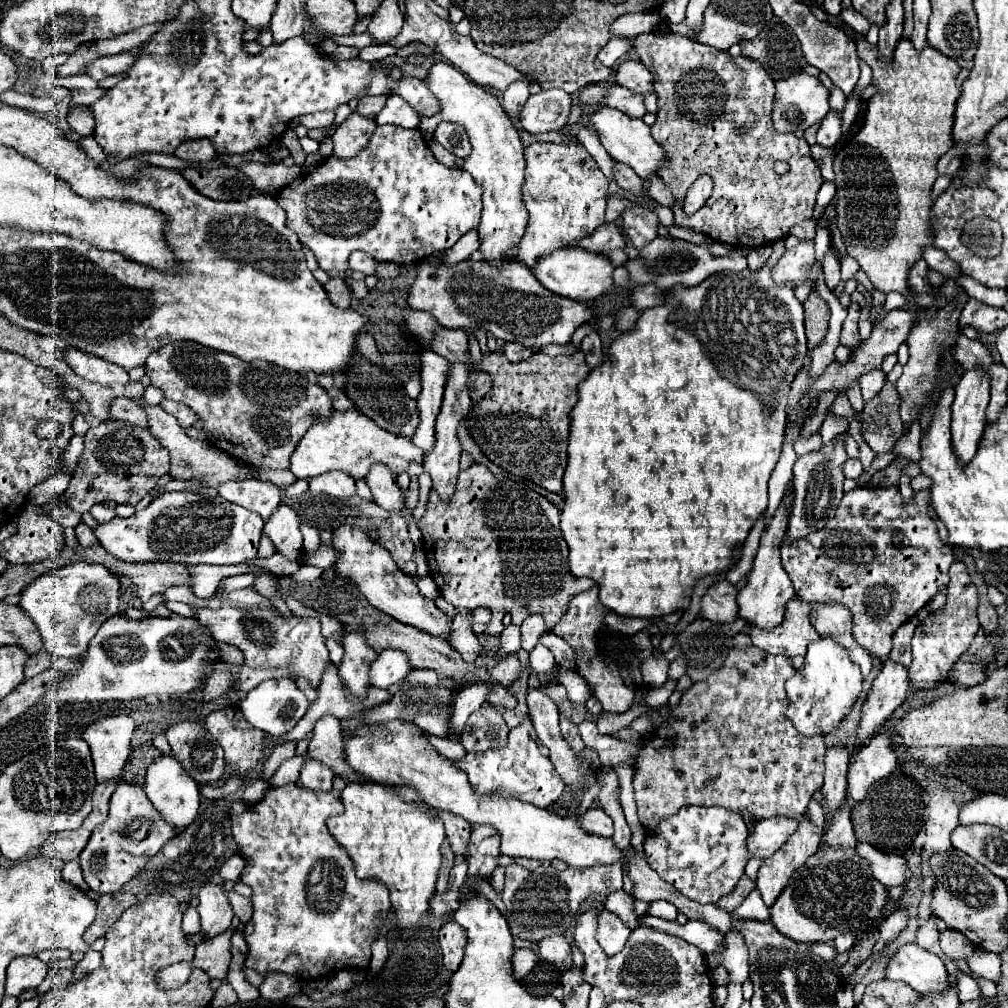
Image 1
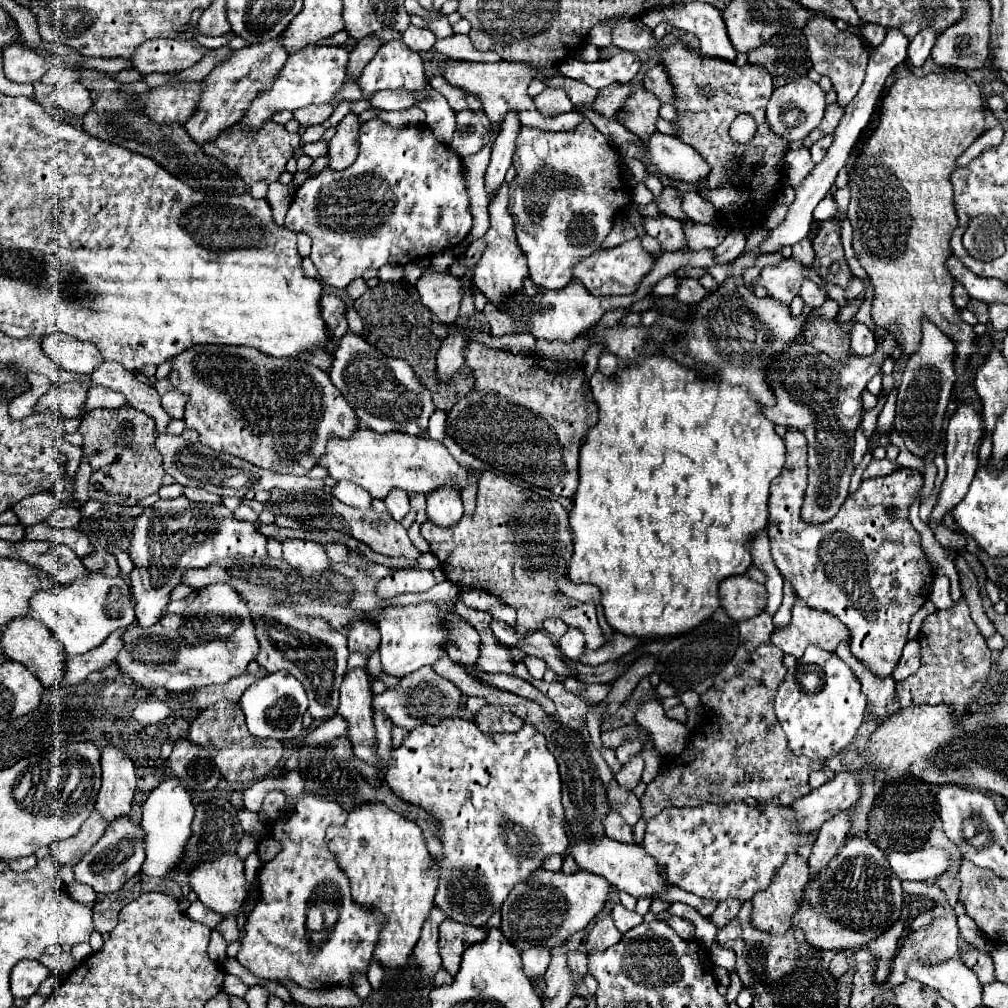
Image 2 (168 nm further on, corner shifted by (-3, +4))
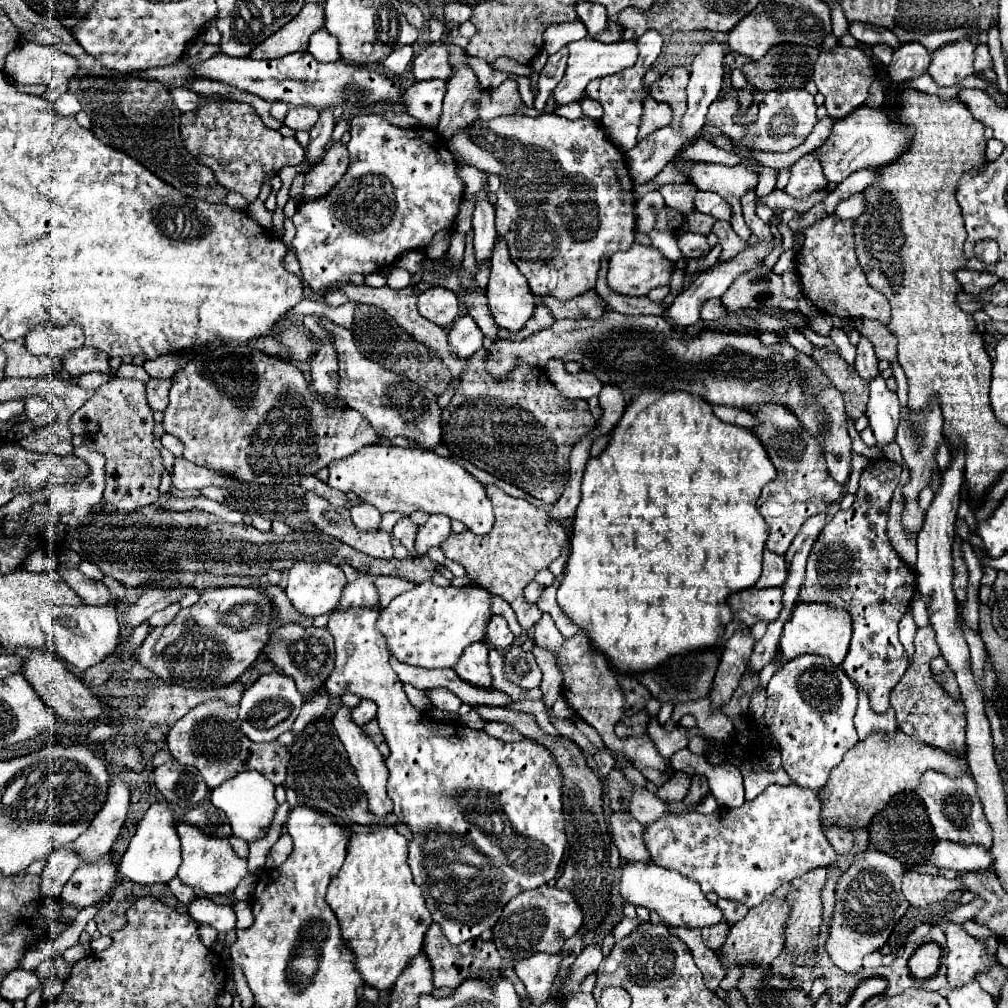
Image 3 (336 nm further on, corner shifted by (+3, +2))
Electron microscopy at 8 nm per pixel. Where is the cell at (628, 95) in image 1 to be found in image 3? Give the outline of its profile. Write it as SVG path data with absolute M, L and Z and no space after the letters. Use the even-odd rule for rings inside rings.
M651 96L643 100L643 116L641 116L641 126L639 126L639 140L647 138L651 132L657 128L669 126L671 124L671 108L667 104L659 104Z

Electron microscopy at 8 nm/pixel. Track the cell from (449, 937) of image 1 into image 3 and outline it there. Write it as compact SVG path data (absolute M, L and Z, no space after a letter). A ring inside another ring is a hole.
M431 924L427 934L425 934L425 942L423 942L423 950L427 954L427 958L431 960L433 964L433 982L435 982L435 988L455 988L459 986L463 980L467 978L497 978L499 974L499 968L501 968L501 956L495 948L493 942L485 942L481 938L475 938L475 940L467 940L459 946L453 946L445 936L443 936L443 930L439 928L439 924Z

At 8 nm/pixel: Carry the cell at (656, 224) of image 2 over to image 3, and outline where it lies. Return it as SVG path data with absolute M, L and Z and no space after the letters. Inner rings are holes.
M679 232L677 234L677 246L681 250L681 256L687 260L699 258L703 252L709 252L705 236L693 234L693 232Z

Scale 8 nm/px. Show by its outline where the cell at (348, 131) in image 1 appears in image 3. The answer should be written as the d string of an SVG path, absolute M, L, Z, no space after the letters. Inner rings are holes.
M335 142L323 156L323 160L311 168L305 176L305 188L303 188L303 198L319 198L325 196L337 182L339 176L345 174L349 166L349 152L343 142Z

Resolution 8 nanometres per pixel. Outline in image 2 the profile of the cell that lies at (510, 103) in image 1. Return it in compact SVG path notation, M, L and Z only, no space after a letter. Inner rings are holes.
M509 112L505 116L503 128L493 144L493 152L491 152L491 162L487 166L485 172L485 192L487 192L487 200L493 200L493 194L501 188L503 180L505 180L505 172L511 166L511 156L515 152L515 140L517 140L517 128L519 128L519 120L517 114Z

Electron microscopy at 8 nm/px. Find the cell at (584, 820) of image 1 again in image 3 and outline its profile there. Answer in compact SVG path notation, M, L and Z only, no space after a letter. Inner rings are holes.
M613 812L609 824L613 844L623 860L649 860L649 852L643 844L643 826L629 812Z

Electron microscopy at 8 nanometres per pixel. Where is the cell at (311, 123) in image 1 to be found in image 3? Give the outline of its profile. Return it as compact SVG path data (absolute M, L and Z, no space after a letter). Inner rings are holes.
M295 106L287 112L283 124L289 126L291 130L311 130L315 126L319 118L319 110L317 108L309 108L309 106Z

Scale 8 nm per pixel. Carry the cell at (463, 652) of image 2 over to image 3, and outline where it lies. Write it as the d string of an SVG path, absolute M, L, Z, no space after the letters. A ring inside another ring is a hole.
M475 642L463 650L463 656L459 658L459 664L453 668L459 678L473 686L481 688L491 688L491 674L487 668L487 644L485 642Z

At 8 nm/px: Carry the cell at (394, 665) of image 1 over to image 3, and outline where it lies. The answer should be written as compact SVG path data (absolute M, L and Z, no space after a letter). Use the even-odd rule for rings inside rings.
M423 582L391 600L387 608L381 608L375 626L387 640L389 652L399 662L421 668L453 668L463 654L463 648L483 638L485 622L491 618L489 602L491 594L479 586L463 590L455 586L441 588L433 582Z

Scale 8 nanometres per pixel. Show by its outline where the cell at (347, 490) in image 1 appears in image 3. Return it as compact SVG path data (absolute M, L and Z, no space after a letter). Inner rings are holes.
M355 504L351 506L351 520L361 530L375 530L379 528L381 512L371 504Z

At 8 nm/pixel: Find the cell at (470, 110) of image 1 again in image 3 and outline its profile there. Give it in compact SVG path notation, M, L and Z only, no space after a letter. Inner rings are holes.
M499 238L495 240L495 248L493 248L493 256L491 256L487 300L489 300L489 310L495 316L495 322L501 328L507 328L507 330L521 330L525 326L525 322L531 318L533 308L535 308L535 300L533 300L533 294L529 290L529 284L527 284L525 276L511 262L509 248L507 248L505 240L499 240Z

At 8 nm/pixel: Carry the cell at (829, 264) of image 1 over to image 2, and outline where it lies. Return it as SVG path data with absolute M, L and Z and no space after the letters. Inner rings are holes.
M853 276L849 286L845 289L845 297L849 300L863 300L863 289L863 281Z

